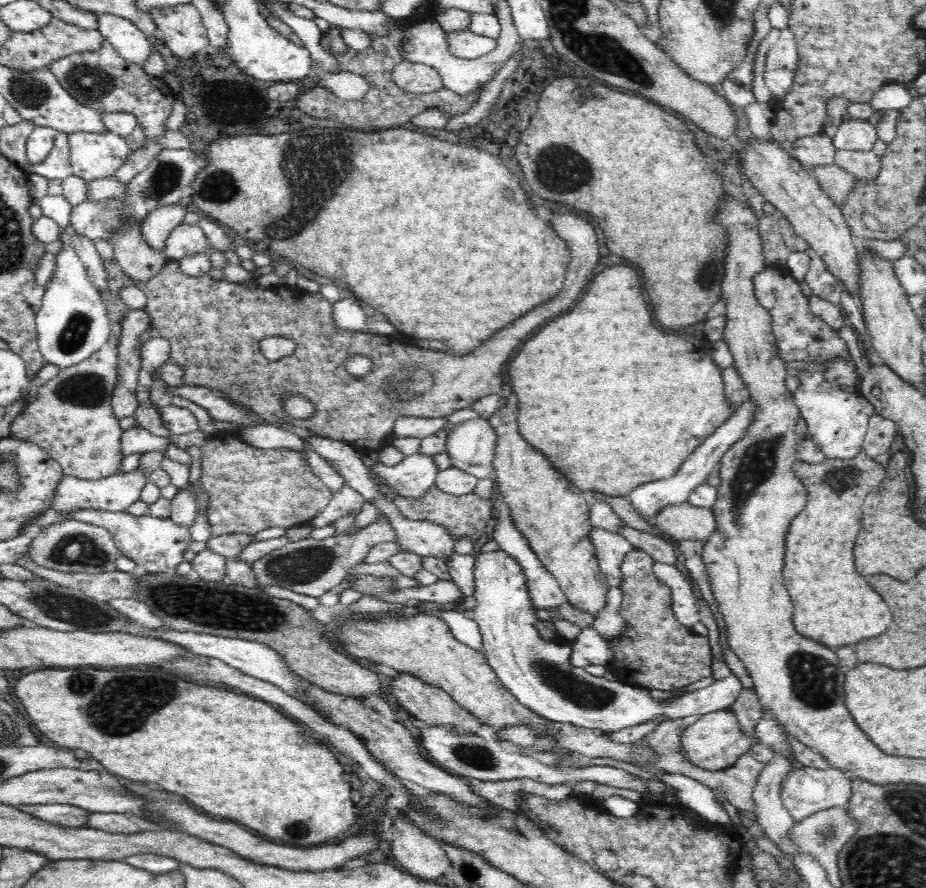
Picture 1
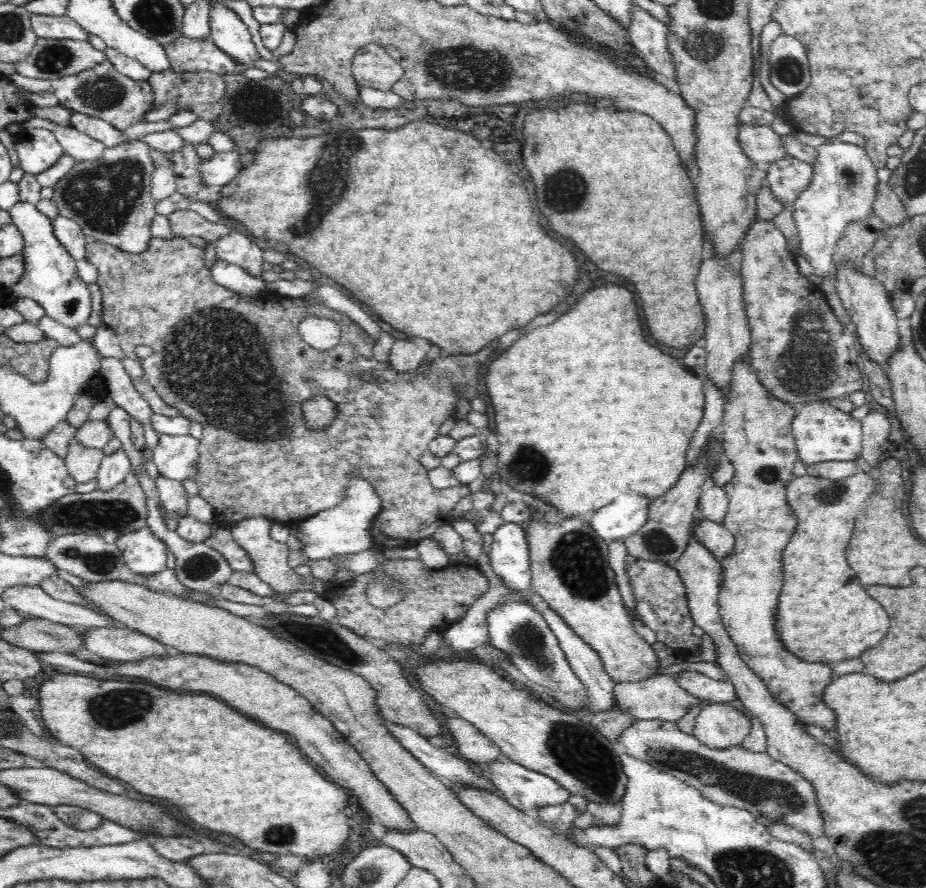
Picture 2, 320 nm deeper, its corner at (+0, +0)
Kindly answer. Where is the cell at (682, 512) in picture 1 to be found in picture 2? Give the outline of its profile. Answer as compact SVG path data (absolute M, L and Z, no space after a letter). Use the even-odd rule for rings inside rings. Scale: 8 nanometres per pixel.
M696 518L690 526L690 531L718 561L730 556L734 550L734 534L719 522Z

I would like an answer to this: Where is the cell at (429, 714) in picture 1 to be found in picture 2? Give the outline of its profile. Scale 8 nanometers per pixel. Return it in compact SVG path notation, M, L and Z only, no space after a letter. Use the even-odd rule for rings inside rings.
M446 717L444 721L454 736L455 746L464 758L482 767L497 762L501 749L492 740L484 737L474 725L460 717Z

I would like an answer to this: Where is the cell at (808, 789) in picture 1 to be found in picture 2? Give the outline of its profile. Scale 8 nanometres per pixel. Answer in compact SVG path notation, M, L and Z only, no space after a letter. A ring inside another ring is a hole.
M616 700L615 706L610 711L596 713L587 718L587 721L608 741L617 744L621 752L642 762L648 762L659 770L672 774L681 782L696 787L716 804L747 810L760 824L766 826L772 826L772 822L789 824L812 837L821 837L825 834L824 819L821 817L812 783L808 783L808 780L792 770L790 766L774 760L767 751L755 753L744 749L741 745L730 746L726 750L709 748L701 744L693 734L685 734L674 722L657 719L636 721L632 715L624 713L624 710L618 707Z

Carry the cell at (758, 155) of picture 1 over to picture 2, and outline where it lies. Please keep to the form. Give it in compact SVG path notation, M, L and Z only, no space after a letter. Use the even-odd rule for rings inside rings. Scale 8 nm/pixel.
M854 263L838 267L836 281L837 294L851 316L851 325L862 355L887 370L891 357L900 346L897 323L899 318L891 305L892 294L888 293L876 278L866 276L861 272L860 267L855 266Z

